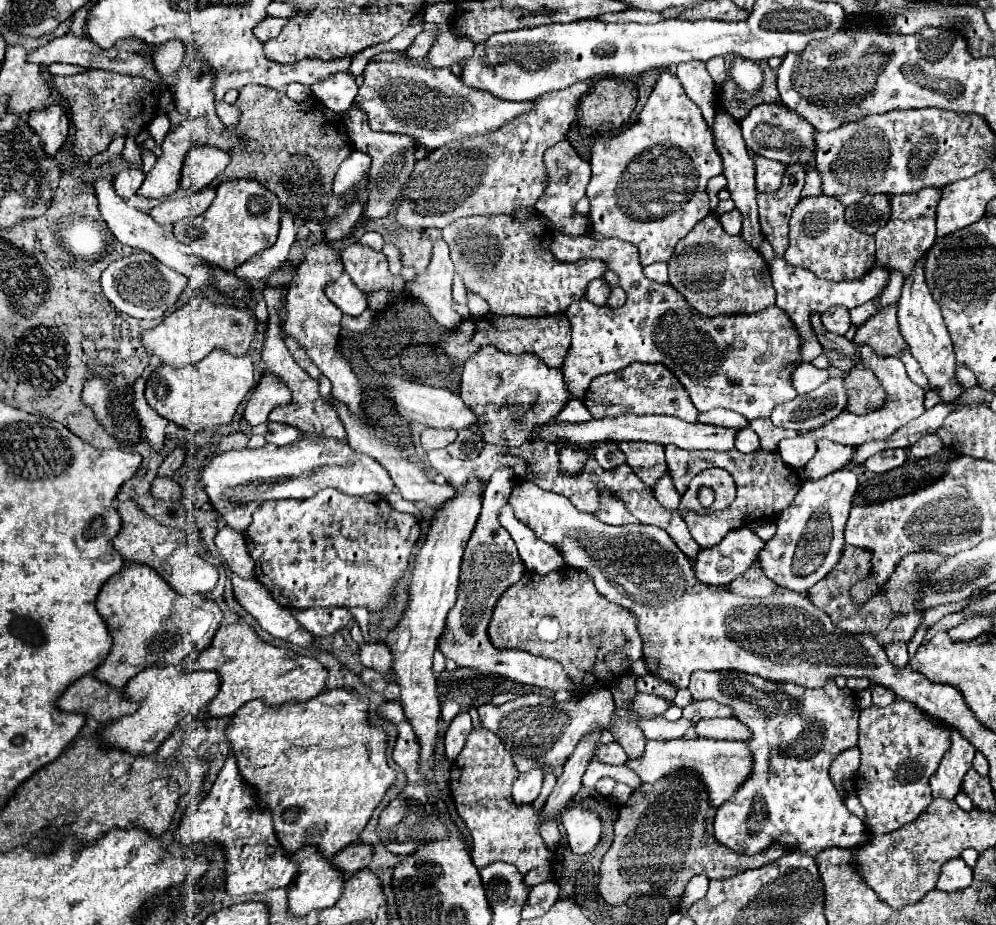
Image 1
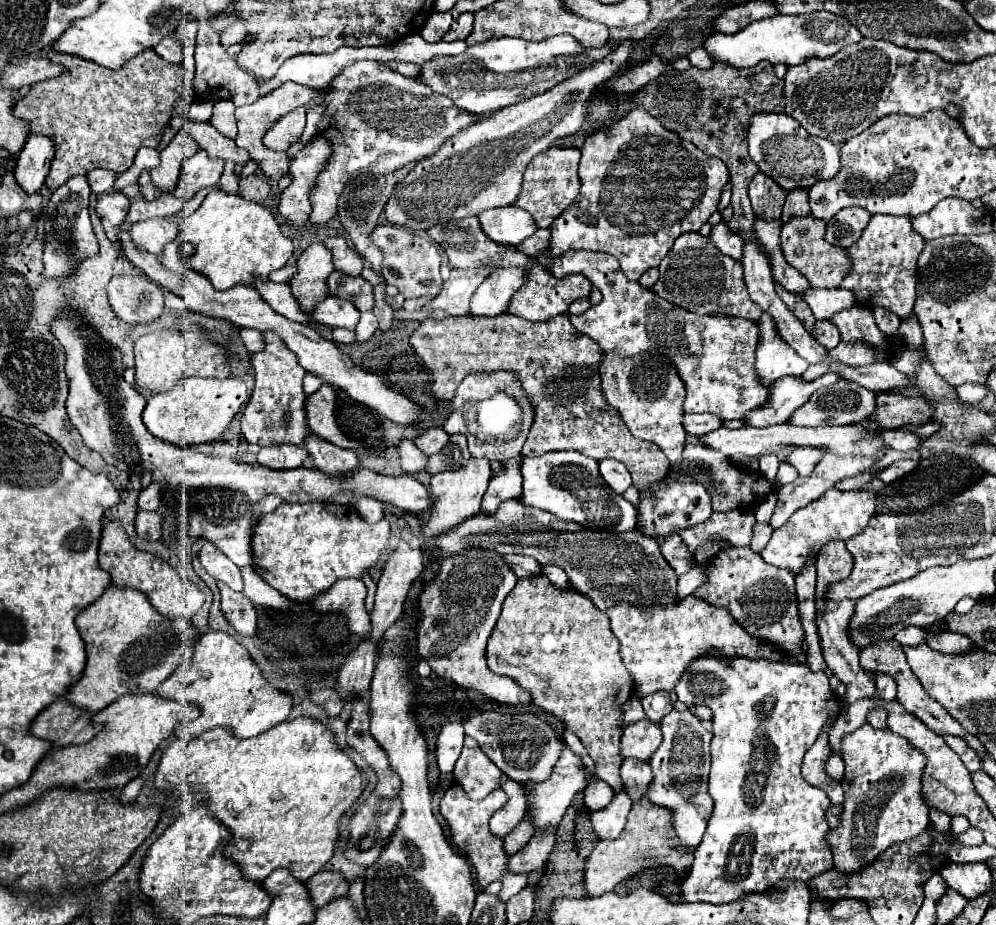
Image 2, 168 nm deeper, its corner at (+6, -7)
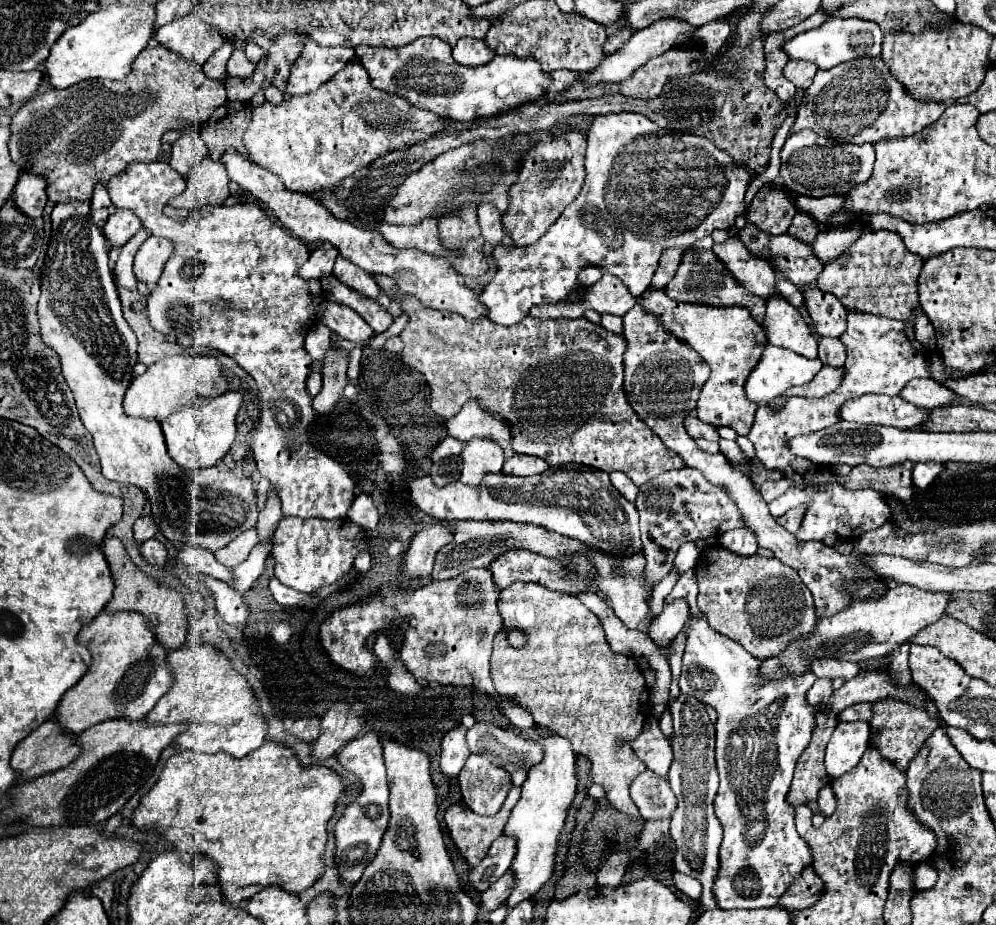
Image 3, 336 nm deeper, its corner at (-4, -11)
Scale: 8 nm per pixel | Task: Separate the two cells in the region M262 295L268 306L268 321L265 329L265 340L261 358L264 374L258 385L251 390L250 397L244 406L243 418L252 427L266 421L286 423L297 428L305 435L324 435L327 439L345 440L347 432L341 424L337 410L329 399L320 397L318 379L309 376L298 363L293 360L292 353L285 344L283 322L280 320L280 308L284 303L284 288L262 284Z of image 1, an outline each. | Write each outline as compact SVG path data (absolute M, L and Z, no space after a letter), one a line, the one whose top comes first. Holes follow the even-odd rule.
M262 284L262 295L266 306L268 306L268 321L265 329L265 340L262 347L261 358L264 372L275 373L283 384L287 384L291 392L289 404L283 407L275 407L268 415L269 421L286 423L289 427L297 428L305 435L324 435L327 439L345 440L347 432L341 424L337 410L329 399L320 397L318 379L309 376L298 363L293 360L292 353L288 351L285 344L285 335L283 332L283 322L280 320L280 308L284 303L284 288Z
M264 373L251 392L244 406L243 418L252 427L269 421L270 411L275 407L289 404L291 400L288 385L283 384L275 373Z

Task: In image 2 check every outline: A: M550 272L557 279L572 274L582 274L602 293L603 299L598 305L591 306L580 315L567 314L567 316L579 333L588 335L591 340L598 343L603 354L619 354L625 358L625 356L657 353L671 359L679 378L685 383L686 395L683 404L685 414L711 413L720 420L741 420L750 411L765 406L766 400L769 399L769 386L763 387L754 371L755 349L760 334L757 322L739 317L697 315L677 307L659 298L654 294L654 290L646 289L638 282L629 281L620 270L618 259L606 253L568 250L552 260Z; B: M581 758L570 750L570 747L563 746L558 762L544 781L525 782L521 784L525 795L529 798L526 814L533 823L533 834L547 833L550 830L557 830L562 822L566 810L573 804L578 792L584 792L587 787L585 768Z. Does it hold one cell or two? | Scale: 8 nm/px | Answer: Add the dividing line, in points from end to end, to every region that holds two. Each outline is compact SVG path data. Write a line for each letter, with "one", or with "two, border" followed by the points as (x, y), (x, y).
A: one
B: one

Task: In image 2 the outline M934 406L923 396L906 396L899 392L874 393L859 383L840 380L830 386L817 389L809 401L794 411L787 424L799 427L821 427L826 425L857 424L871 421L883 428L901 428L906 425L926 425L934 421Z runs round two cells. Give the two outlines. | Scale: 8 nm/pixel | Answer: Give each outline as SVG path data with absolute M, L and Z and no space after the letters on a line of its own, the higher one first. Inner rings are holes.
M840 380L830 386L817 389L809 401L794 411L787 424L799 427L821 427L826 425L848 425L867 421L877 410L877 393L859 383Z
M899 392L877 394L877 410L869 421L883 428L926 425L934 421L934 406L923 396L906 396Z

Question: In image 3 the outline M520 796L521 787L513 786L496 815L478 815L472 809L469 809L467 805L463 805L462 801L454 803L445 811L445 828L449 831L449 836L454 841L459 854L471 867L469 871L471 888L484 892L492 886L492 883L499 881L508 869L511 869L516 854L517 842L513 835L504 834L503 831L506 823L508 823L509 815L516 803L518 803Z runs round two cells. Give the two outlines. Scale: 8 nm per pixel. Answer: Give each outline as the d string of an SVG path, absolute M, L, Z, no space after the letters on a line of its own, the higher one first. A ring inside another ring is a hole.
M513 786L508 792L506 800L502 804L501 809L496 815L485 816L478 815L469 809L467 805L463 805L462 801L454 803L447 808L444 814L444 821L446 823L445 828L449 831L449 836L455 843L457 851L461 854L462 858L469 864L471 868L477 867L482 862L482 859L488 855L492 842L496 840L505 829L506 823L508 823L509 815L512 809L518 803L521 796L521 787Z
M501 833L492 842L488 855L477 867L469 871L469 884L471 888L484 892L492 883L496 883L511 869L516 854L516 838L513 835Z

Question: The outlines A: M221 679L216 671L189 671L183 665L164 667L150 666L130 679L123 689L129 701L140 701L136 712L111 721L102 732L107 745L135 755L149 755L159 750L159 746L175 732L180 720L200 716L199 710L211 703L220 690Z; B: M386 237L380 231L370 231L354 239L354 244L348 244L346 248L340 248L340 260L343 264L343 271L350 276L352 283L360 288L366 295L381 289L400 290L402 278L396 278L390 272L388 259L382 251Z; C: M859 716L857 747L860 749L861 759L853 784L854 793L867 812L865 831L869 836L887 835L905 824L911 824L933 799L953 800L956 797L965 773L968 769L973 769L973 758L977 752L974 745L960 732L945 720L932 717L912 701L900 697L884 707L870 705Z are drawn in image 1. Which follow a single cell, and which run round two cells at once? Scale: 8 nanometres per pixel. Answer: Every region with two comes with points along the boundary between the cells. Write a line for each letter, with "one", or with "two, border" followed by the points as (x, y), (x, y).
A: one
B: two, border (356, 240), (368, 245), (380, 251)
C: two, border (952, 728), (950, 747), (928, 780), (933, 798)

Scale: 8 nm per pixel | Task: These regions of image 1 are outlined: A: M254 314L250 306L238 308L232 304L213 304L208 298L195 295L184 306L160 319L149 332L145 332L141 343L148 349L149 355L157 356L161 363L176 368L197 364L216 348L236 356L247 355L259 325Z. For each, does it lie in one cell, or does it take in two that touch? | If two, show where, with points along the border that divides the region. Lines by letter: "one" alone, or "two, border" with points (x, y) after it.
A: one

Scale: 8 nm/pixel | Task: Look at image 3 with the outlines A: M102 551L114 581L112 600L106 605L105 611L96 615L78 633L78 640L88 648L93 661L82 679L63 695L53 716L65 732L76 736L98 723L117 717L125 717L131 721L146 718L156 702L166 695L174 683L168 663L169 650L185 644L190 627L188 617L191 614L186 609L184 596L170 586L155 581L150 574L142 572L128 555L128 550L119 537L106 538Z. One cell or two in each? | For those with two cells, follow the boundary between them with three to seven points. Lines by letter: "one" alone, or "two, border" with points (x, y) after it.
A: two, border (105, 611), (137, 610), (147, 620), (151, 631), (168, 650)

